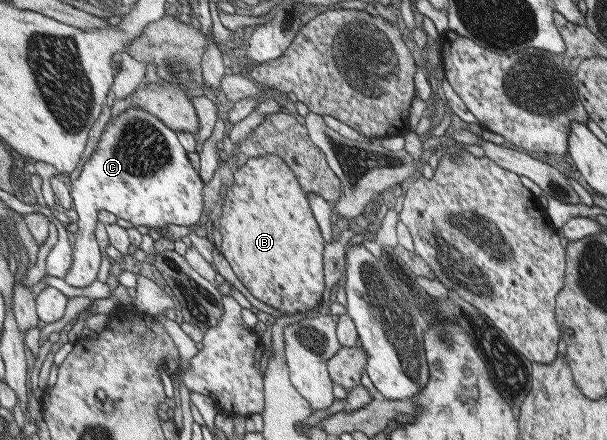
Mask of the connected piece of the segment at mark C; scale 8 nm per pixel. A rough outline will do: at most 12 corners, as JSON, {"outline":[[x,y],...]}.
{"outline":[[130,107],[71,181],[69,285],[97,281],[99,214],[138,228],[199,220],[175,132]]}

